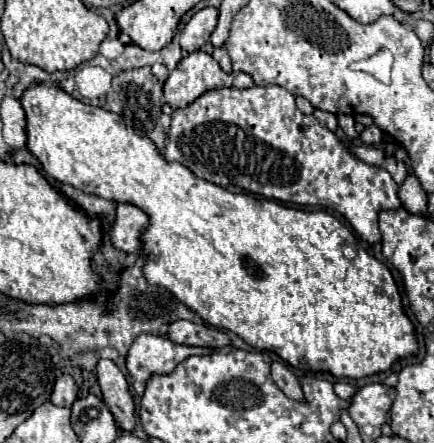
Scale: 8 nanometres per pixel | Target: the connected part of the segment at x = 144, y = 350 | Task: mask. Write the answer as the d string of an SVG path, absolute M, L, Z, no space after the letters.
M140 334L140 338L132 342L126 354L126 368L132 378L132 388L136 390L138 396L142 396L144 386L148 378L152 378L152 374L170 374L176 368L176 364L180 364L188 356L208 354L208 352L212 350L174 344L164 336Z

